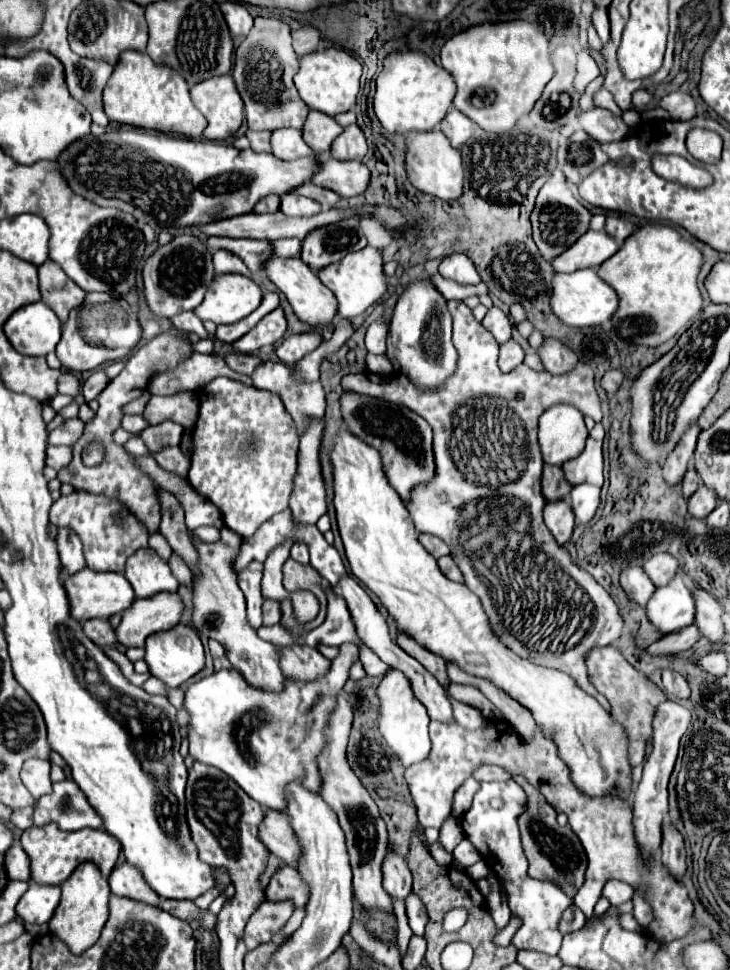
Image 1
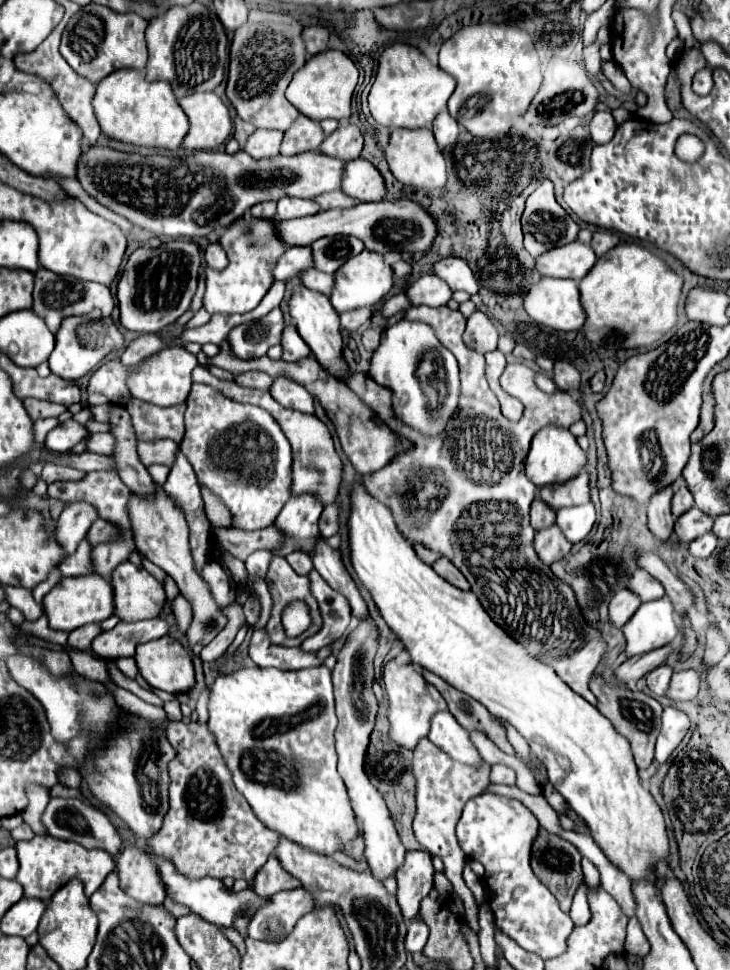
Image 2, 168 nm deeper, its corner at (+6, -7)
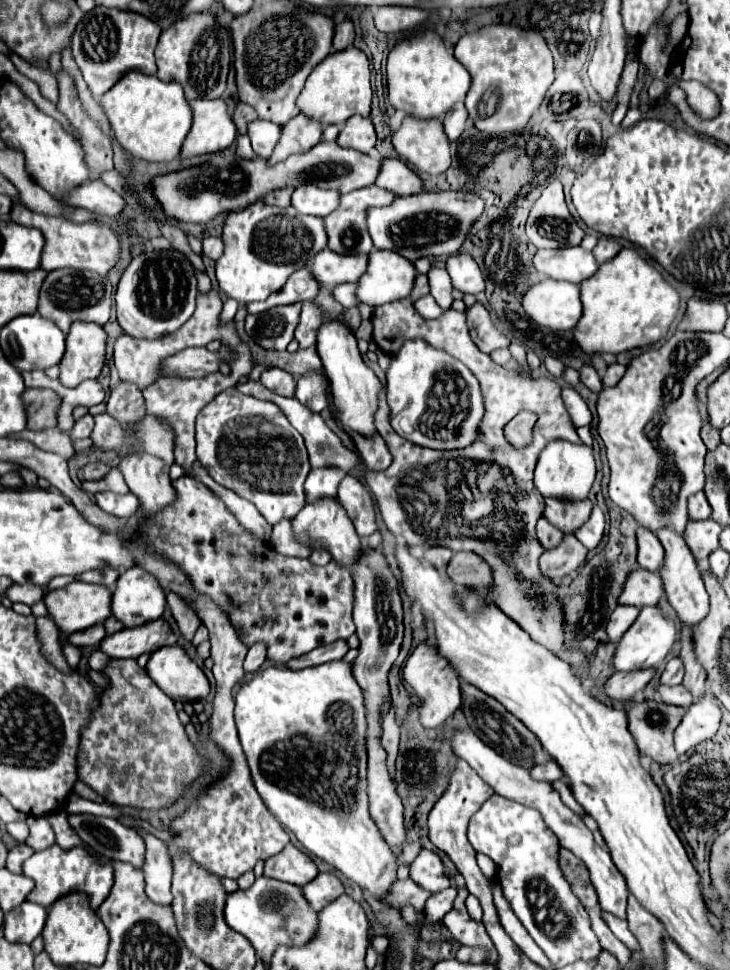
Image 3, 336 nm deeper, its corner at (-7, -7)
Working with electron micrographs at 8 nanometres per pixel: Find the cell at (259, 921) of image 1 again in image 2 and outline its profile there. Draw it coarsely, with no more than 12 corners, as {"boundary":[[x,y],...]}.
{"boundary":[[303,887],[275,893],[253,915],[249,937],[281,941],[311,909]]}

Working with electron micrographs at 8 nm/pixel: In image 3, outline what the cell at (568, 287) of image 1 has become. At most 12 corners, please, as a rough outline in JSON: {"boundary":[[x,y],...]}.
{"boundary":[[544,279],[522,307],[540,327],[572,329],[582,315],[580,287]]}

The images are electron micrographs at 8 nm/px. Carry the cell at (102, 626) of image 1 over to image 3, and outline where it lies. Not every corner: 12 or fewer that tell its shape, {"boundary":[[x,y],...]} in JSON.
{"boundary":[[104,625],[68,635],[76,647],[98,645],[106,635]]}

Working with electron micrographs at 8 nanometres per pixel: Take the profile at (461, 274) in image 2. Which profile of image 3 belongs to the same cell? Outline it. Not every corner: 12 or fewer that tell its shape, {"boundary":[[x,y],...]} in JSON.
{"boundary":[[472,255],[448,257],[446,269],[458,291],[484,291],[482,271]]}

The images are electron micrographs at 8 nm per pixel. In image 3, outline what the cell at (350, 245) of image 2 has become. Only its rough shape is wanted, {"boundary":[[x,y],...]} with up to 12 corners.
{"boundary":[[378,185],[343,194],[324,219],[328,247],[370,253],[366,209],[396,195]]}

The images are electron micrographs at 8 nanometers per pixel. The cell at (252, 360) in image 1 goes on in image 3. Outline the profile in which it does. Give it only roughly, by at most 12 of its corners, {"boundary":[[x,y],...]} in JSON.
{"boundary":[[282,369],[262,373],[260,383],[278,395],[294,395],[294,377]]}

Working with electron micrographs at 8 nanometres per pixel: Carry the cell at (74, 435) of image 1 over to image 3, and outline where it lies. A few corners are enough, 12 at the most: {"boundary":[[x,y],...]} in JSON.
{"boundary":[[90,413],[76,419],[72,429],[74,439],[90,437],[94,419]]}

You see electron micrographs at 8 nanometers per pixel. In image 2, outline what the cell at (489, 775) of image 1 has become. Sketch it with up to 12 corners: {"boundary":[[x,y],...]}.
{"boundary":[[493,765],[491,783],[515,785],[515,771]]}

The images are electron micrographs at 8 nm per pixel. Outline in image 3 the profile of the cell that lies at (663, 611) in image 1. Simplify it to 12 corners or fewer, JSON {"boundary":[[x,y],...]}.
{"boundary":[[644,607],[614,655],[614,671],[664,661],[678,623]]}

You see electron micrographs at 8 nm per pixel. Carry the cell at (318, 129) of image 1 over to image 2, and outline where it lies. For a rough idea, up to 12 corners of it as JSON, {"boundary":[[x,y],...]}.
{"boundary":[[299,115],[281,143],[281,155],[317,151],[321,125]]}

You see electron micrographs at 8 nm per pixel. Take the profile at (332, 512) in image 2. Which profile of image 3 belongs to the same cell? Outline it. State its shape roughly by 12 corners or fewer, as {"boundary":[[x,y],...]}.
{"boundary":[[356,477],[340,481],[336,497],[360,537],[378,529],[372,493]]}

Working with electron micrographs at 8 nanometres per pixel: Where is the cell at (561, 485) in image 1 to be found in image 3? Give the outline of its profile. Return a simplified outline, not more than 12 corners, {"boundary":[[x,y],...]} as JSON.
{"boundary":[[544,517],[536,525],[542,549],[554,549],[564,537]]}

